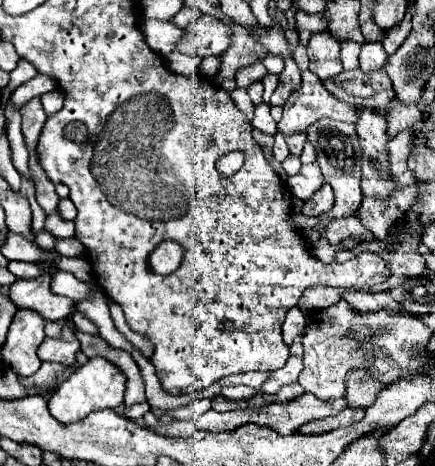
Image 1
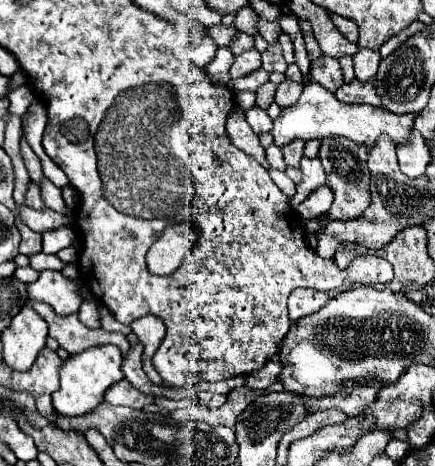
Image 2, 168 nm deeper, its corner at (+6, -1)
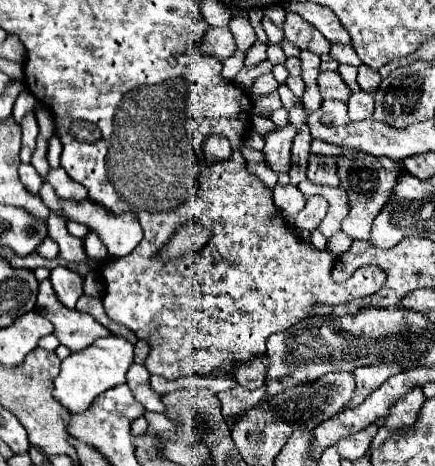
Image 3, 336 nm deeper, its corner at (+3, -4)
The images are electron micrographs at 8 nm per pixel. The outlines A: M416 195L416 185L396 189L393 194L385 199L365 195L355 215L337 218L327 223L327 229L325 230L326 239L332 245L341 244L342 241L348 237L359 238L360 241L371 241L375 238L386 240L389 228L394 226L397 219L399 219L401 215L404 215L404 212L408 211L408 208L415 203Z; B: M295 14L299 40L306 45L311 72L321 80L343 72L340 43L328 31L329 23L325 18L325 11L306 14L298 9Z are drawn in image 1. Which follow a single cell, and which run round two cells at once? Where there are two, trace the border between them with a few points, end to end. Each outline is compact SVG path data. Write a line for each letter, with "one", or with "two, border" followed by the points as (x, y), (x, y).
A: two, border (355, 214), (357, 219), (375, 237)
B: two, border (327, 31), (314, 31), (308, 37), (306, 45)

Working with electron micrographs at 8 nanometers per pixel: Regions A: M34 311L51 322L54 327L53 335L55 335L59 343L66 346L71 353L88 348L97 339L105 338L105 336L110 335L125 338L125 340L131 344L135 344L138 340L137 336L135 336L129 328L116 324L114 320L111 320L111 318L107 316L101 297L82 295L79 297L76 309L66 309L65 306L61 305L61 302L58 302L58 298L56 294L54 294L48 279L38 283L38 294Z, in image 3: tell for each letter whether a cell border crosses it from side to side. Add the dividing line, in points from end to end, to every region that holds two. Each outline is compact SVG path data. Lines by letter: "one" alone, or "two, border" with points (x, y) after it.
A: two, border (75, 309), (88, 313), (111, 334)

